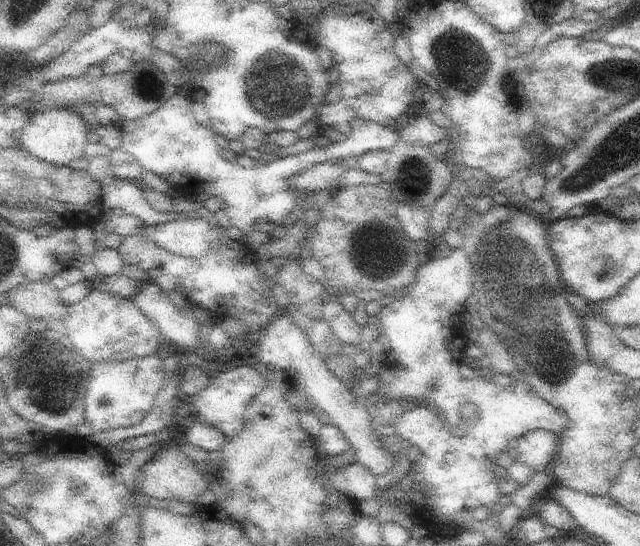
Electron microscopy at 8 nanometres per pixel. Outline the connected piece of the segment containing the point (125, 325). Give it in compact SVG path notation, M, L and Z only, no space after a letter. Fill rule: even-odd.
M91 292L77 304L68 306L68 314L60 326L70 338L75 350L79 350L89 362L107 360L130 361L151 356L162 349L162 332L131 299L104 293Z

